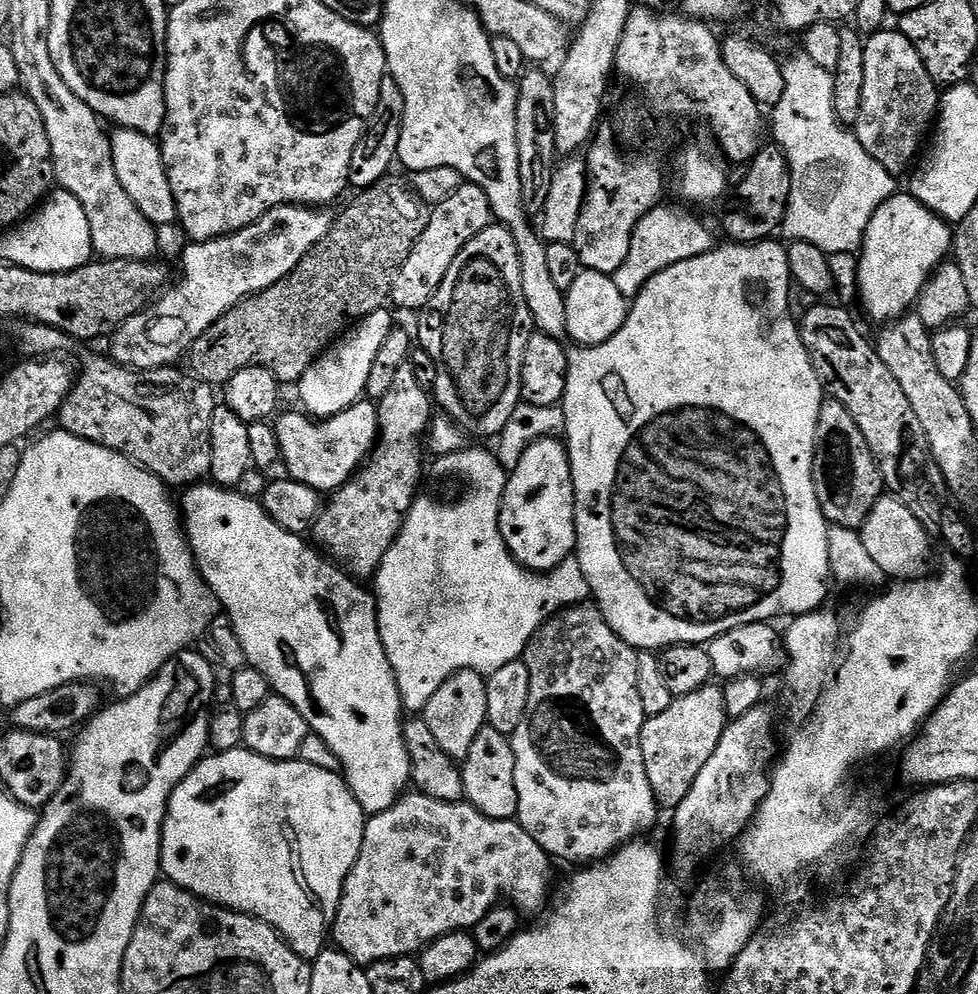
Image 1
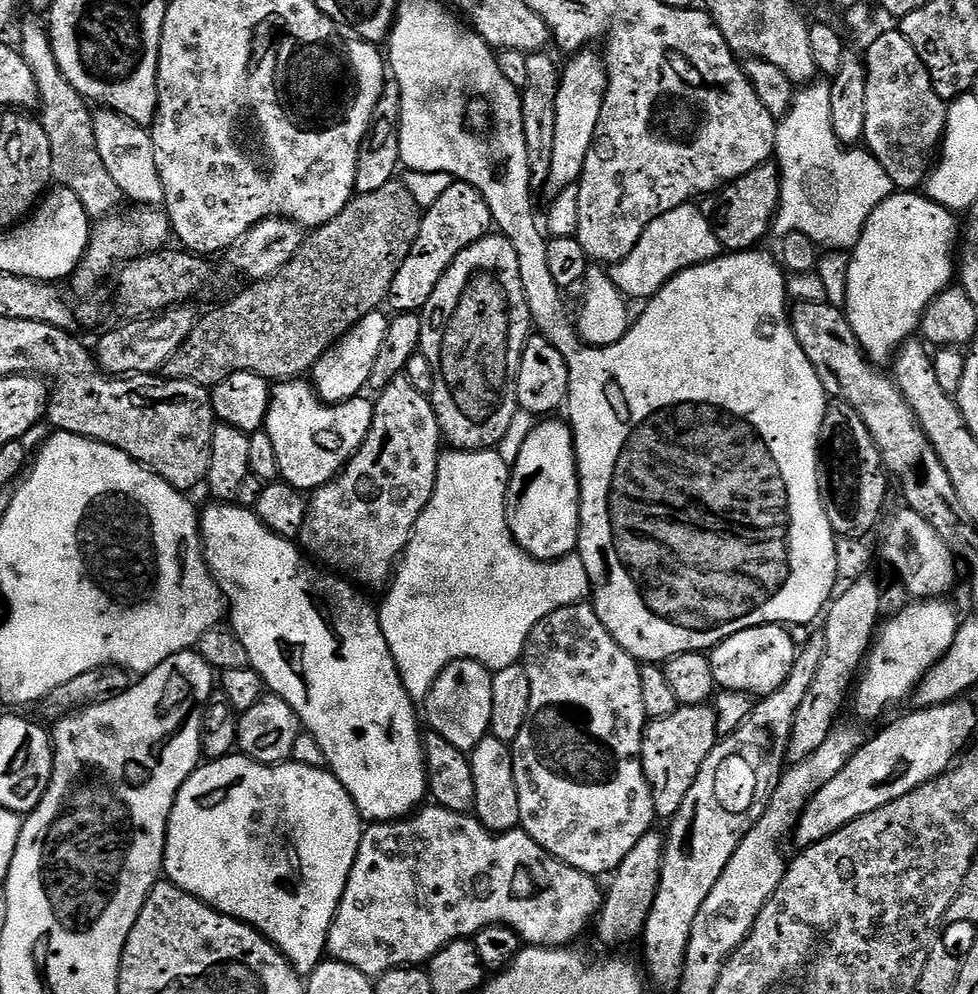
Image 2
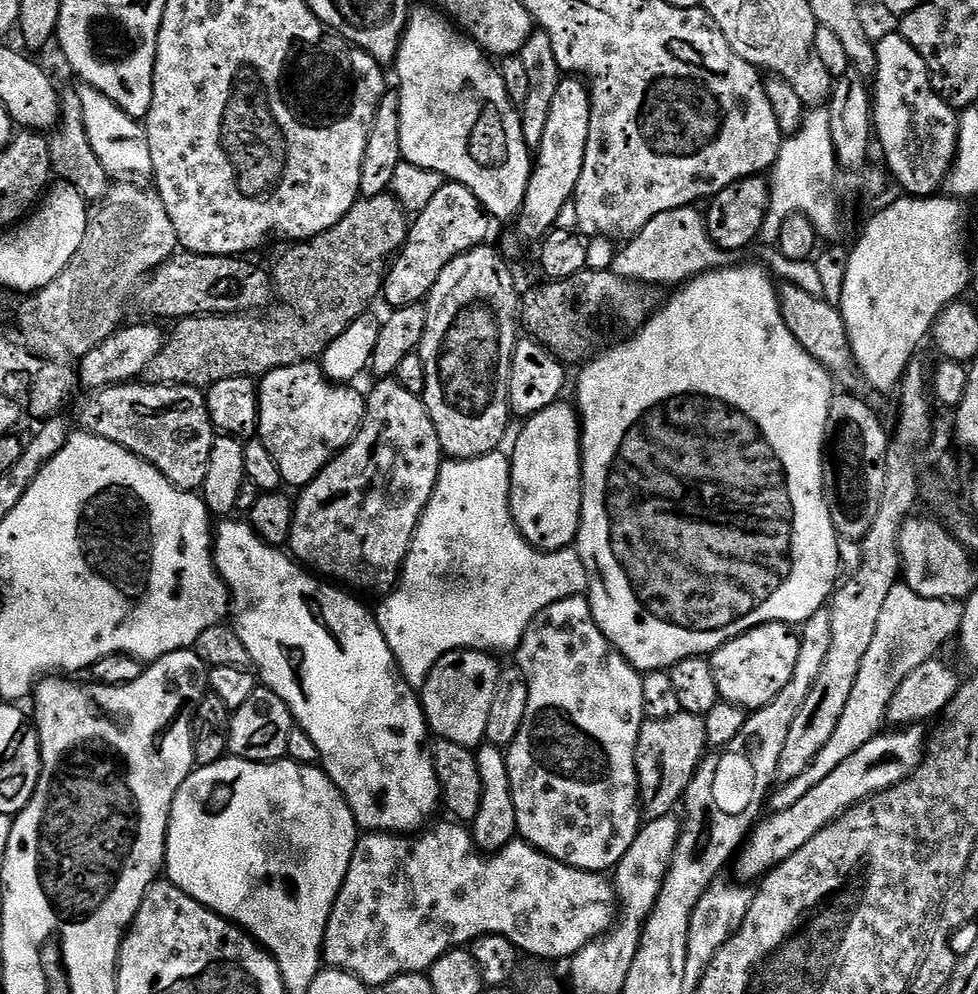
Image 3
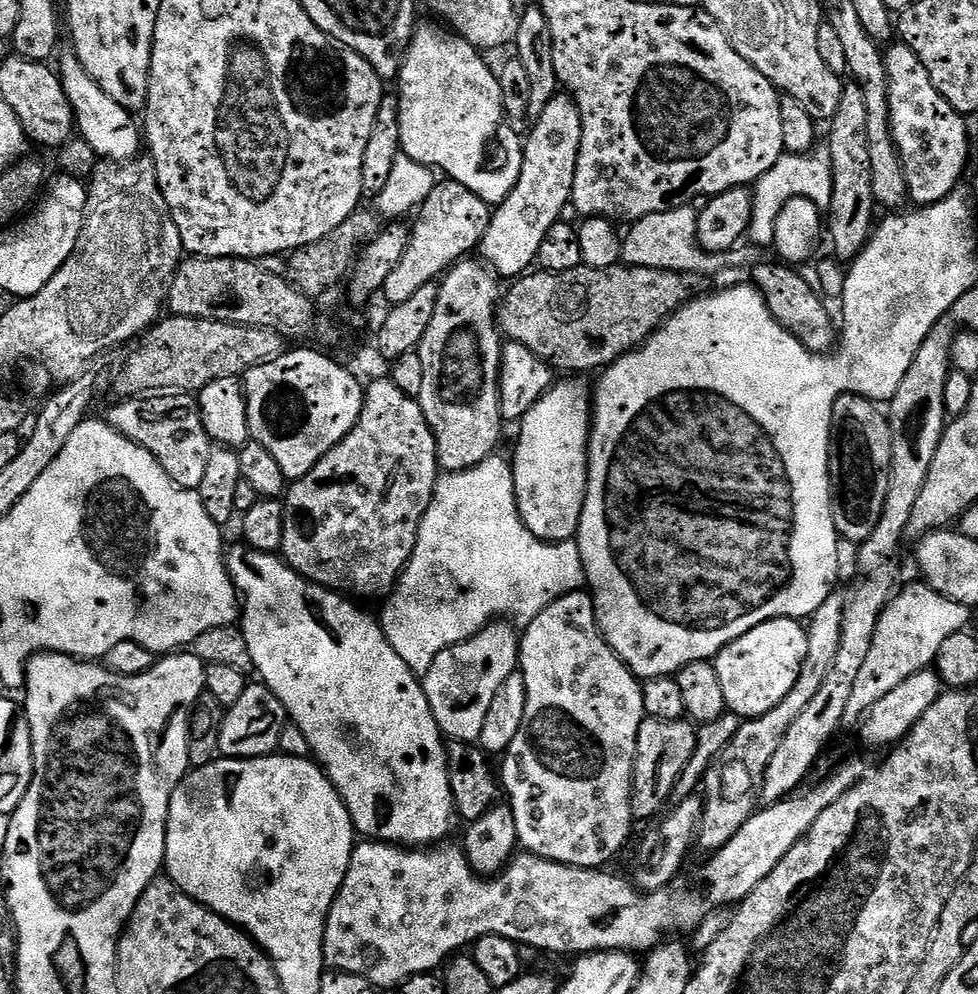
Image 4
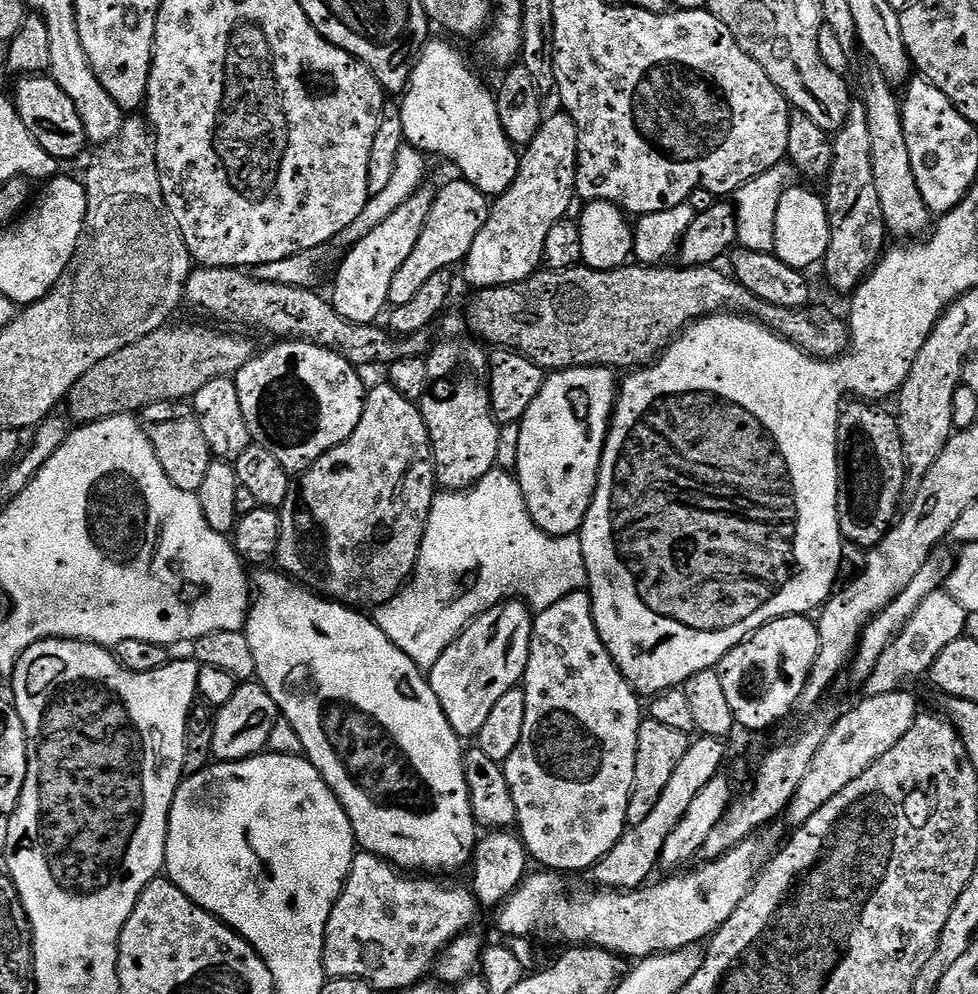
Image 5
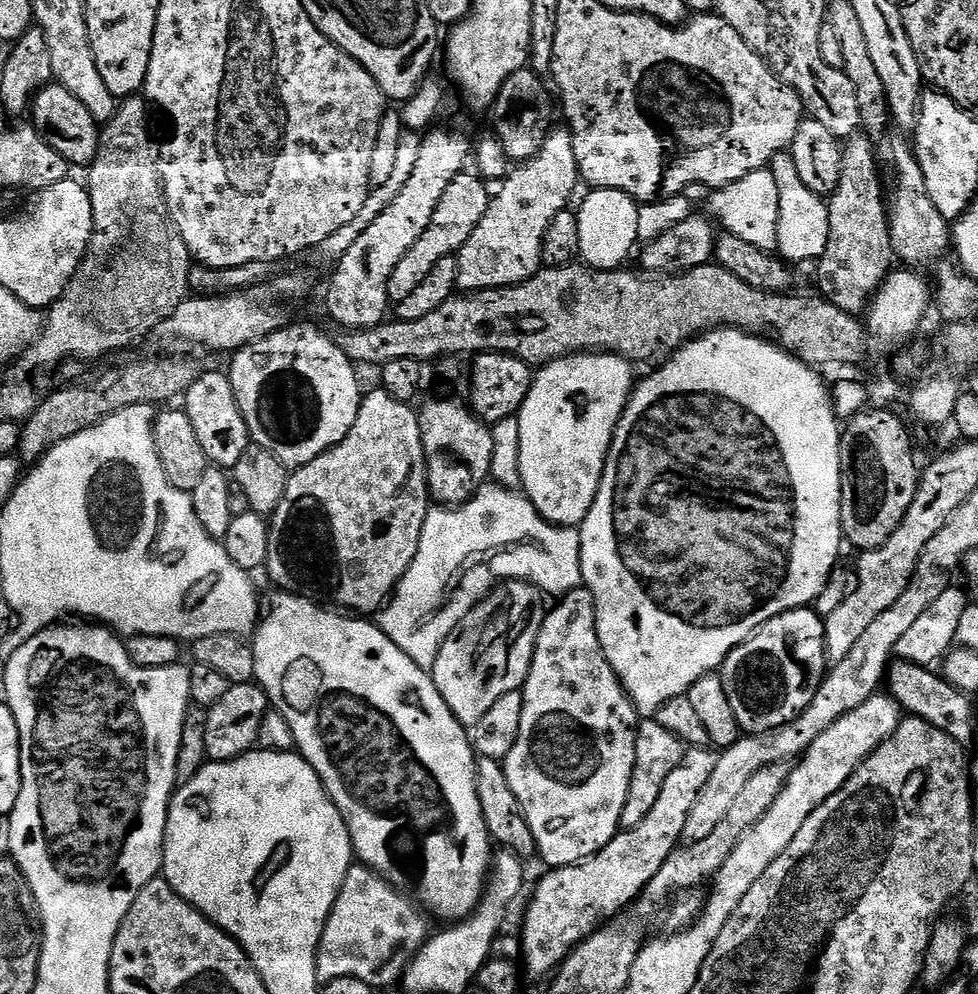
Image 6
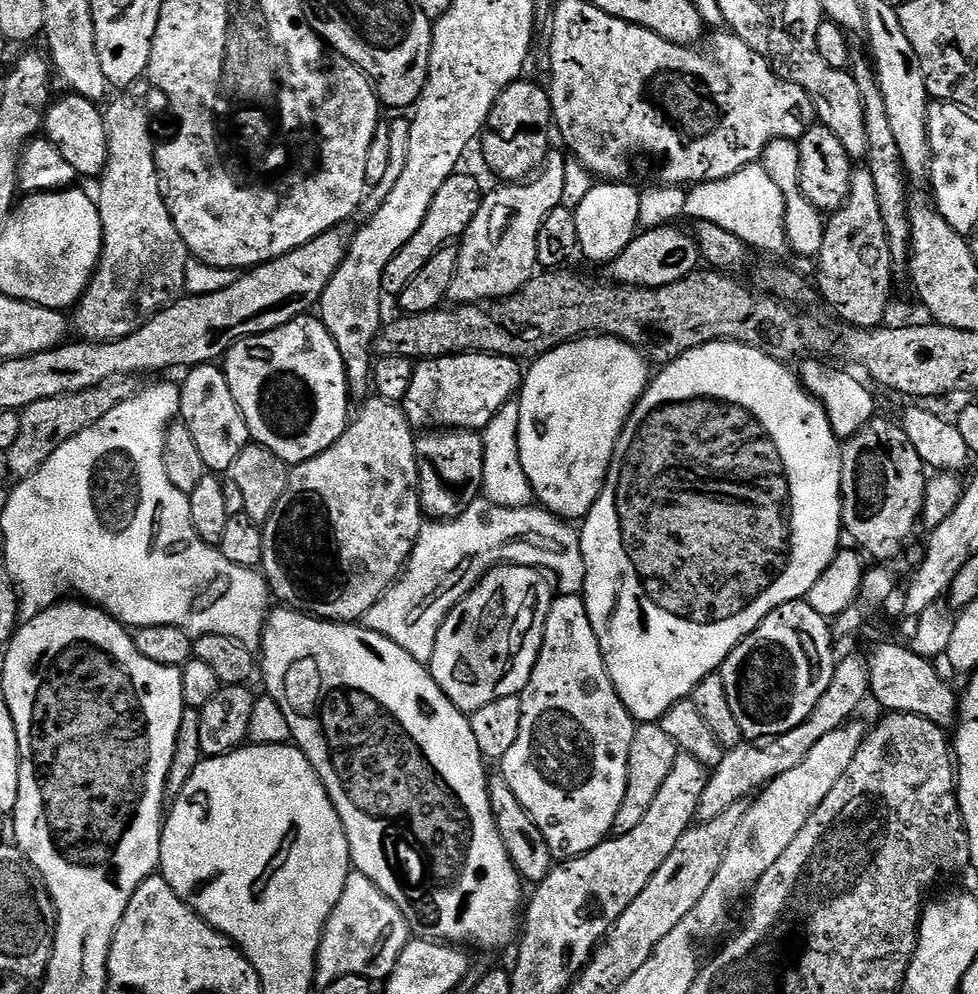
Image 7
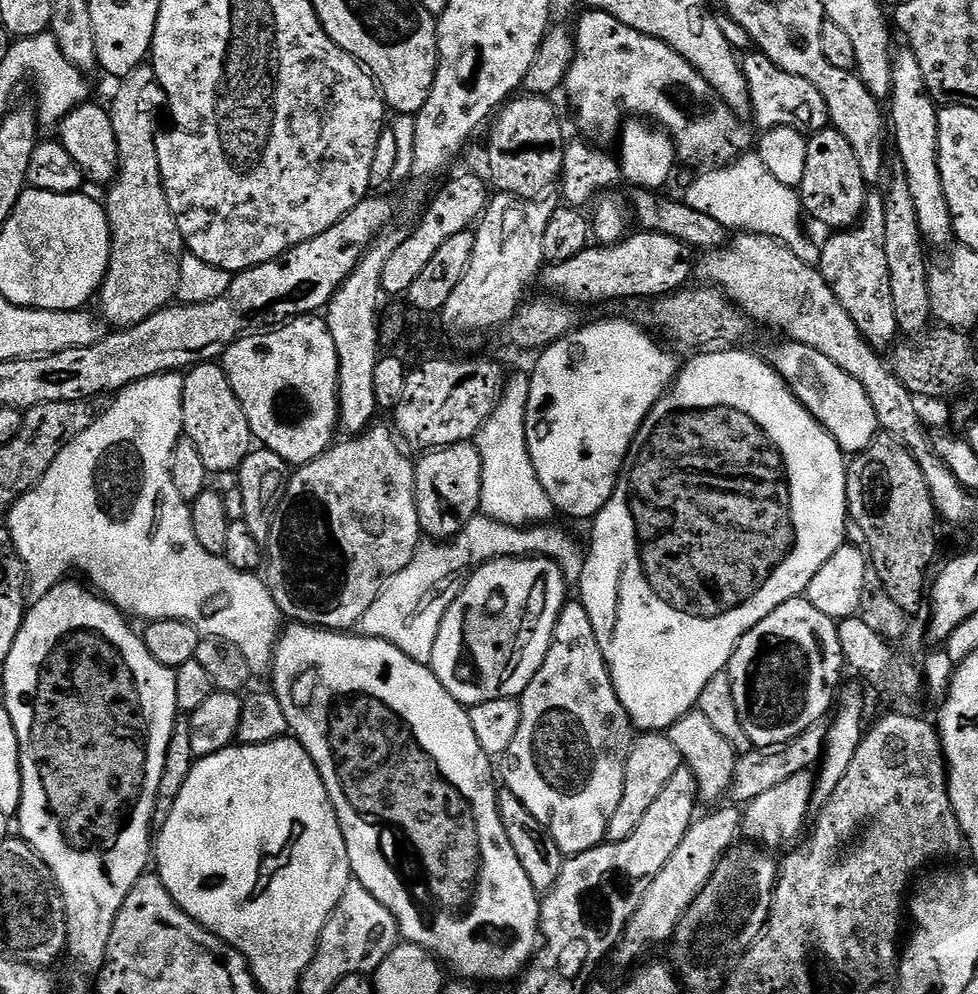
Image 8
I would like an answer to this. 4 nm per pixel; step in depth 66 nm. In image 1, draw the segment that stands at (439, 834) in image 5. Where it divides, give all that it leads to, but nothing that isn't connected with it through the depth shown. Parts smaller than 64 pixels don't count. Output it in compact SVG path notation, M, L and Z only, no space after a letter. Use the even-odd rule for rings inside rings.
M201 482L189 487L185 492L188 493L184 496L184 504L182 500L184 535L188 538L188 544L192 548L202 578L208 584L208 589L216 595L219 607L223 609L228 620L234 626L234 634L238 634L238 642L242 642L242 650L246 650L248 664L257 668L261 676L270 682L273 693L286 698L286 702L294 705L298 714L302 714L302 718L306 718L309 729L316 732L318 738L323 738L326 741L326 746L330 746L330 750L334 750L334 754L338 754L343 778L348 784L349 790L354 794L358 806L362 806L364 813L373 816L382 810L390 810L390 806L397 804L401 796L409 791L412 783L412 763L404 741L406 709L400 700L398 682L394 678L390 658L386 658L386 650L382 646L382 638L376 621L375 595L371 591L363 592L356 585L359 583L353 577L321 555L305 537L290 534L290 530L282 530L282 526L278 526L278 522L274 522L274 518L270 518L270 514L266 514L266 510L260 505L259 500L251 500L242 495L239 490L219 488L217 484L211 482Z

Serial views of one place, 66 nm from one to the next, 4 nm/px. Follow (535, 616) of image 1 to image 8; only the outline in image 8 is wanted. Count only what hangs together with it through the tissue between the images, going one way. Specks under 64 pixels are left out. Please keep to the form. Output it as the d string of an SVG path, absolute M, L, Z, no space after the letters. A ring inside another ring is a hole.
M478 514L453 540L421 543L406 570L399 572L384 587L382 594L378 594L374 606L362 614L359 635L390 642L414 662L431 665L438 626L442 626L446 610L450 610L476 569L502 556L552 560L562 570L569 585L579 585L585 553L562 529L552 527L515 528Z

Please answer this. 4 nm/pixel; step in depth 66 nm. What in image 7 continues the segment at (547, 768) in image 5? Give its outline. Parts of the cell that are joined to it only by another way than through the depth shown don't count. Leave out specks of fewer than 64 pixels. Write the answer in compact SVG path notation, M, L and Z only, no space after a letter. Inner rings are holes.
M557 595L550 606L550 614L546 618L546 630L542 638L542 646L538 654L538 662L530 674L530 682L525 686L519 695L522 702L522 726L518 730L518 739L510 750L506 750L504 759L499 761L499 771L510 782L510 790L514 790L514 795L518 797L518 802L534 818L538 830L542 830L542 838L546 838L546 846L550 846L553 857L557 861L573 860L576 856L586 854L594 850L612 836L614 826L614 814L618 814L618 806L622 806L622 798L626 794L626 778L628 777L628 763L630 762L630 746L634 742L637 721L632 719L632 715L626 710L622 698L618 698L618 690L614 682L610 682L610 674L604 665L602 650L598 646L598 638L594 634L594 626L590 626L590 614L586 614L583 595L574 596Z

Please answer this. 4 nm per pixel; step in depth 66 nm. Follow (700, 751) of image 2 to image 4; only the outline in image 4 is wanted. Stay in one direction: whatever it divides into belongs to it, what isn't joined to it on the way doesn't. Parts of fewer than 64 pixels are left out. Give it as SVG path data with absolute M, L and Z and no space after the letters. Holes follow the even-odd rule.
M644 719L638 730L636 757L632 771L633 821L652 819L655 821L669 807L668 799L670 801L673 799L678 778L682 774L682 770L686 770L686 762L690 762L690 758L694 754L696 730L697 725L687 719Z

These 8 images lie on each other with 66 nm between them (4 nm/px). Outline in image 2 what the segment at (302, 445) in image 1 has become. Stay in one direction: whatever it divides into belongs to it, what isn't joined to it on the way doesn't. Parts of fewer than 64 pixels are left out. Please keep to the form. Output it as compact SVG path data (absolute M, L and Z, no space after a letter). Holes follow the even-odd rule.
M297 378L277 383L272 388L272 397L262 430L274 446L280 479L300 492L308 494L335 478L360 449L362 442L366 442L366 434L370 434L373 401L364 399L363 395L358 395L352 400L343 400L340 404L326 404L317 396L316 389L307 379Z

